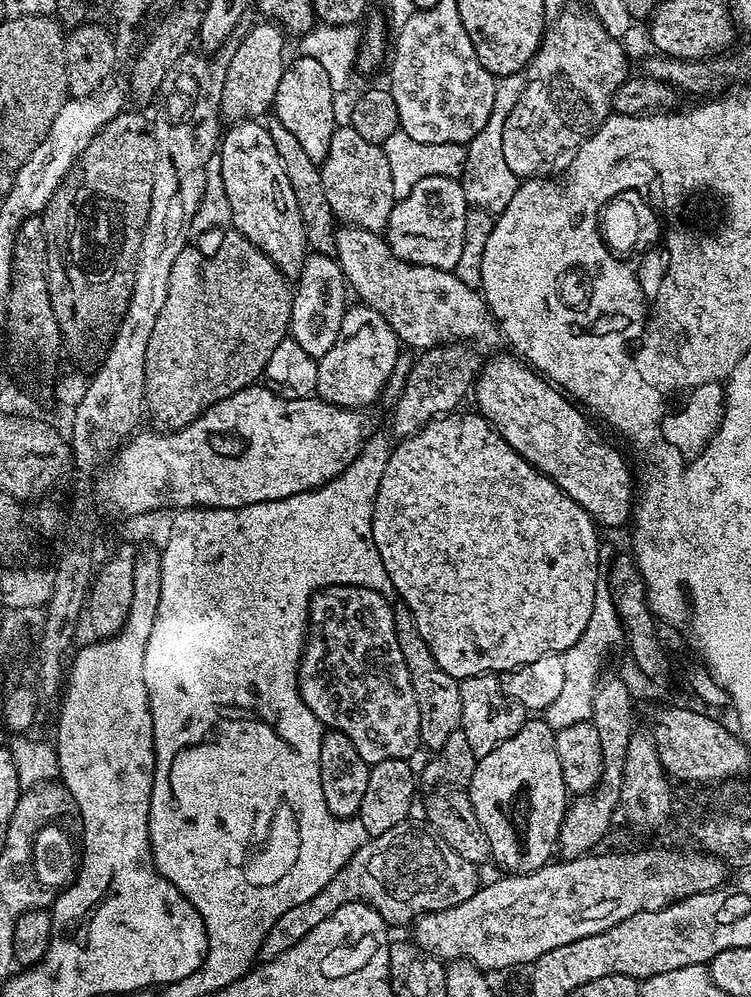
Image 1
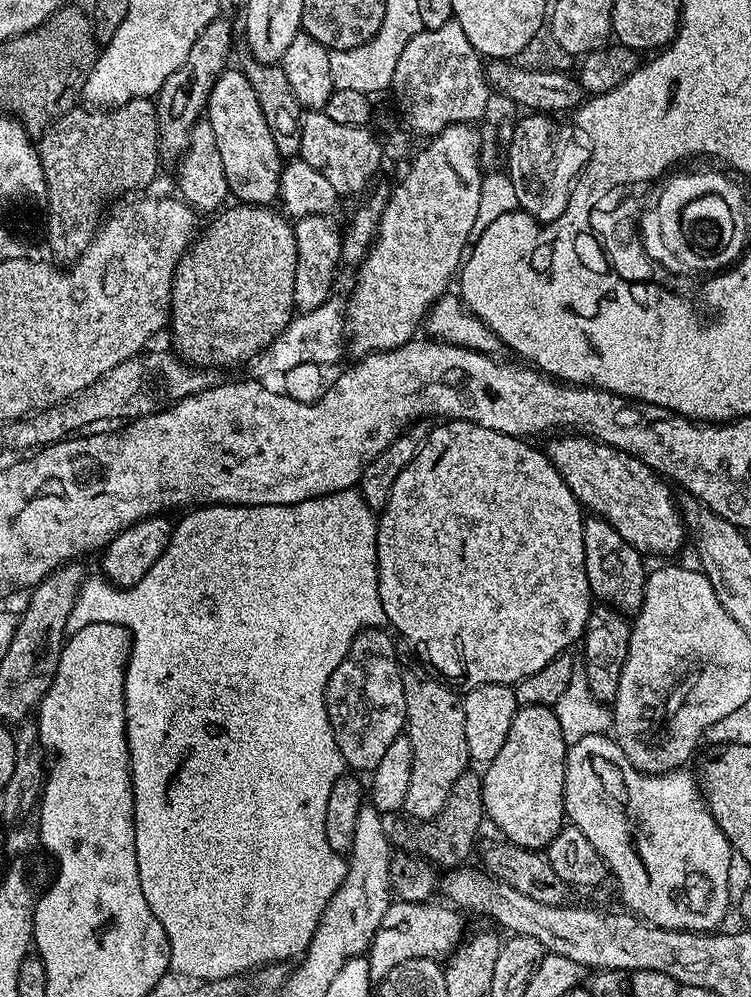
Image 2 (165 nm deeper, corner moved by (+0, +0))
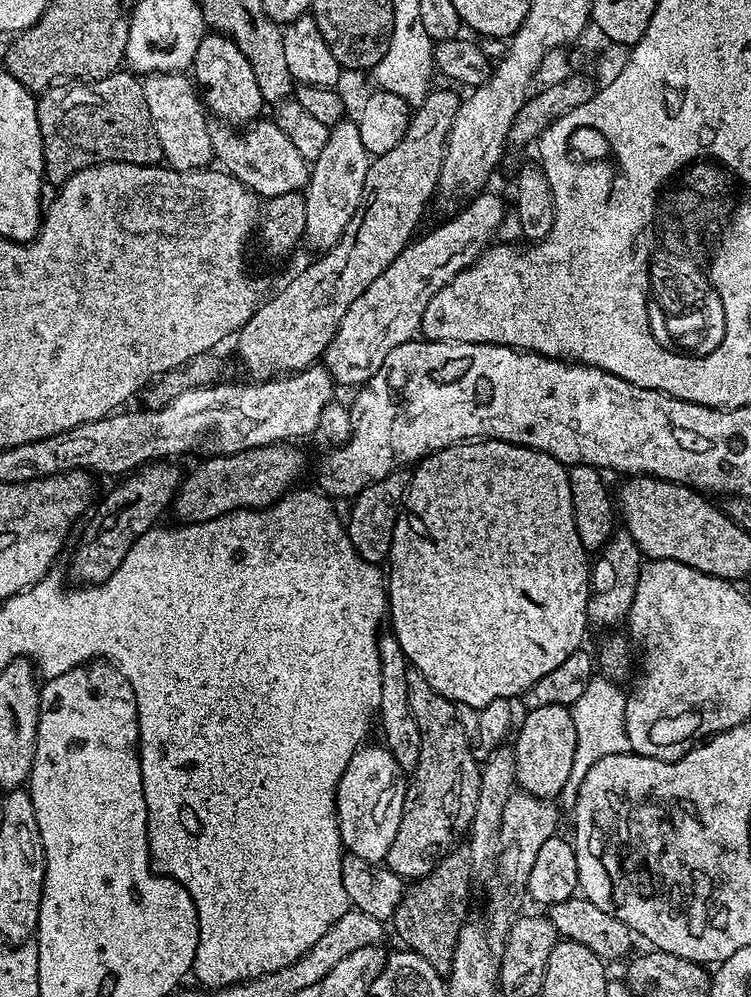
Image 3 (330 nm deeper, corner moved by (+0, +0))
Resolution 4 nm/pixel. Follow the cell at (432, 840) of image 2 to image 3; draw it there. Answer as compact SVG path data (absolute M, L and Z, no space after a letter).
M467 851L449 852L436 863L433 872L409 883L412 885L407 885L404 897L390 921L391 927L396 927L396 932L404 943L401 945L409 952L417 952L441 974L447 974L451 970L458 934L469 919L468 890L473 872Z

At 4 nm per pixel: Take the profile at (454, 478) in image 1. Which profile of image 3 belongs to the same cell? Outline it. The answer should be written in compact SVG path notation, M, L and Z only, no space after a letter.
M485 440L452 444L441 452L431 452L415 465L404 497L403 519L408 519L408 537L403 534L393 539L386 561L386 591L388 593L387 619L392 620L391 635L404 651L404 659L431 686L447 700L457 705L479 710L495 700L519 697L538 678L550 674L570 654L581 651L584 631L590 628L588 619L588 573L590 560L578 538L570 502L568 468L545 452L535 452L517 444L501 440Z

